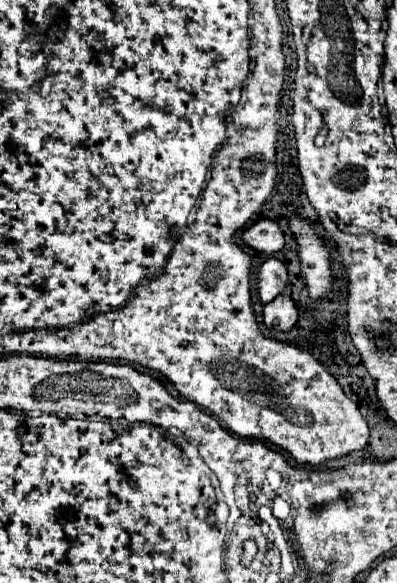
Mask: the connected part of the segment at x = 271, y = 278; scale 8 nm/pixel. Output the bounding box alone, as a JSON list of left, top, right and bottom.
[257,259,287,305]

